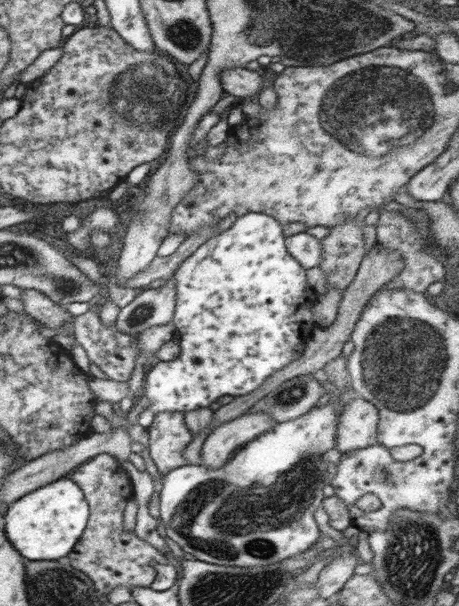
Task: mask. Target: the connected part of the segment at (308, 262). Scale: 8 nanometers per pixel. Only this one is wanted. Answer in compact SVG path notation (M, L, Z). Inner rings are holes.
M307 232L297 233L285 238L289 254L305 269L319 266L323 258L323 244L320 239Z

